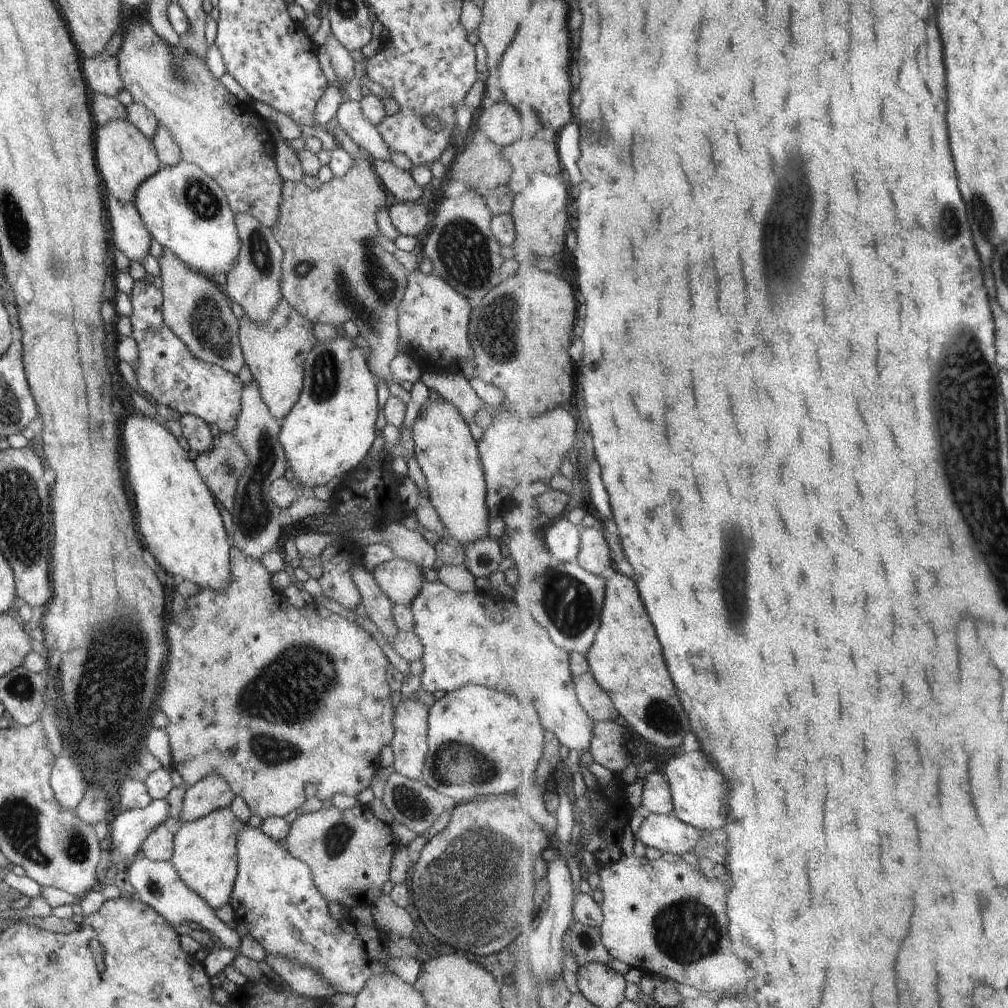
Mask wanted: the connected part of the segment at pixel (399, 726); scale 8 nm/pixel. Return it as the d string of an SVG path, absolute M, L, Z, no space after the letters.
M403 697L393 710L394 736L389 742L397 772L422 781L422 769L428 752L427 718L429 709L416 698Z

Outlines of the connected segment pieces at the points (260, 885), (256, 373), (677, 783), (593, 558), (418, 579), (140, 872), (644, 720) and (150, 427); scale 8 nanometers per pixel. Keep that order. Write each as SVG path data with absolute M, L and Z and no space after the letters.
M245 824L237 836L237 875L229 904L234 909L236 922L247 924L247 935L262 946L266 956L278 954L298 966L314 970L322 976L326 984L334 988L335 994L356 996L372 977L392 974L387 965L389 959L417 956L418 944L412 939L384 931L378 925L366 926L350 915L344 919L332 918L326 898L320 894L312 880L310 867L280 847L277 840L270 838L260 828L248 824Z
M285 298L278 301L274 307L270 318L265 323L258 324L253 321L246 313L239 318L239 343L254 380L258 383L260 396L268 410L275 419L281 421L287 414L290 414L294 403L298 400L303 389L303 364L307 354L318 342L312 334L314 323L303 317L293 306L288 304Z
M704 750L690 751L681 756L672 757L666 767L666 775L671 782L675 813L684 821L698 828L718 832L729 822L728 809L731 807L732 790Z
M597 525L584 528L581 531L581 539L579 564L585 566L591 573L604 576L606 570L615 562L603 527Z
M393 556L390 561L377 565L371 573L382 592L394 605L409 606L426 580L419 566Z
M144 857L135 860L129 867L127 868L128 878L135 890L134 897L153 908L163 919L166 919L168 924L176 927L180 924L196 922L196 924L203 926L203 930L220 938L224 948L231 951L239 950L240 936L218 918L215 910L203 898L200 898L189 886L186 886L170 861L151 861Z
M619 570L615 571L607 580L601 629L588 654L592 671L598 682L609 691L632 730L660 748L681 748L686 736L692 732L692 724L668 670L664 646L658 638L638 584Z
M138 411L138 414L130 414L122 426L122 446L124 446L124 460L128 462L128 486L132 488L134 492L134 504L136 504L136 510L138 510L138 530L142 532L144 536L144 544L146 548L156 554L154 558L162 564L163 568L169 573L174 574L176 579L182 578L193 582L199 586L199 590L202 589L214 589L215 591L225 591L227 589L227 584L230 580L230 549L228 546L227 533L224 529L224 523L222 523L222 517L220 512L216 507L216 500L214 500L214 495L210 492L210 489L206 486L204 479L196 468L195 461L188 457L188 453L183 449L177 441L177 438L170 433L162 424L158 423L157 419L147 417Z

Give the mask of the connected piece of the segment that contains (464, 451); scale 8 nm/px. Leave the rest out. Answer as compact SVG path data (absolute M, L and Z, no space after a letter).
M429 398L426 404L420 408L411 429L415 442L415 457L426 479L429 501L444 523L445 535L454 536L464 548L469 542L476 542L484 537L492 538L488 531L490 512L485 499L487 484L477 449L477 442L470 434L469 424L464 420L460 411L446 399L441 398L436 401Z

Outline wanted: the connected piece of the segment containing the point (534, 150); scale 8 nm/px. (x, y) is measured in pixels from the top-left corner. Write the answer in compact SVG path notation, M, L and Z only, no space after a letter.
M546 127L536 137L518 139L501 150L502 158L512 166L534 166L536 172L544 170L555 177L562 172L560 155L559 135Z

